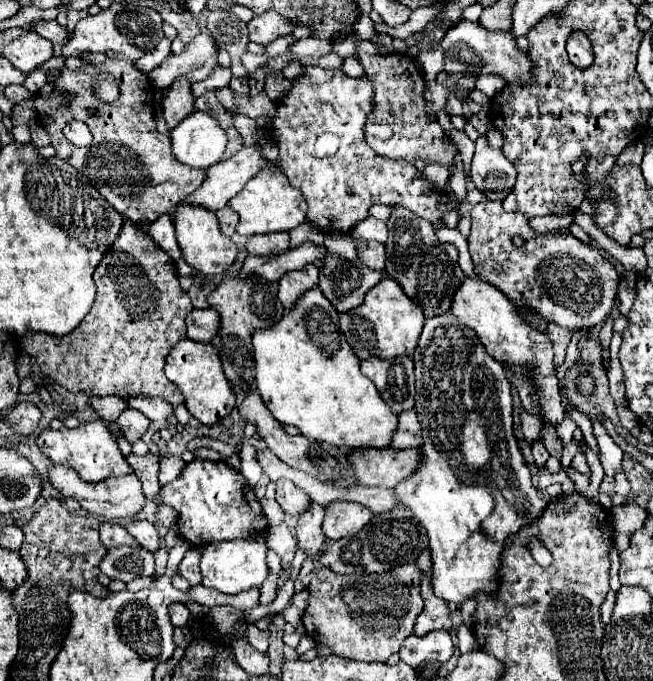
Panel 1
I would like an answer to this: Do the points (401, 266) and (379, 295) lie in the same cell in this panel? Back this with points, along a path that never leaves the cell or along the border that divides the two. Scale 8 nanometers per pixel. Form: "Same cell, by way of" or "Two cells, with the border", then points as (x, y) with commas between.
Two cells, with the border (384, 276), (400, 284), (404, 294), (422, 308), (425, 319)

